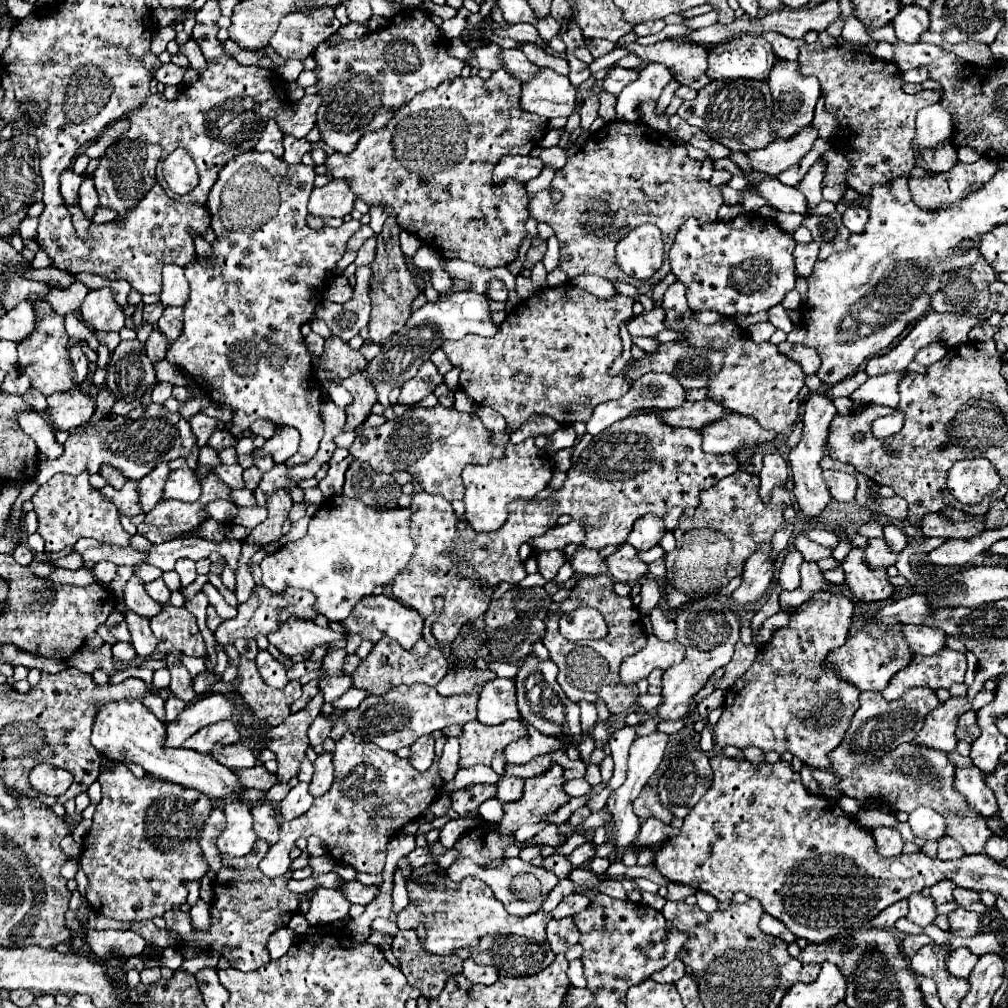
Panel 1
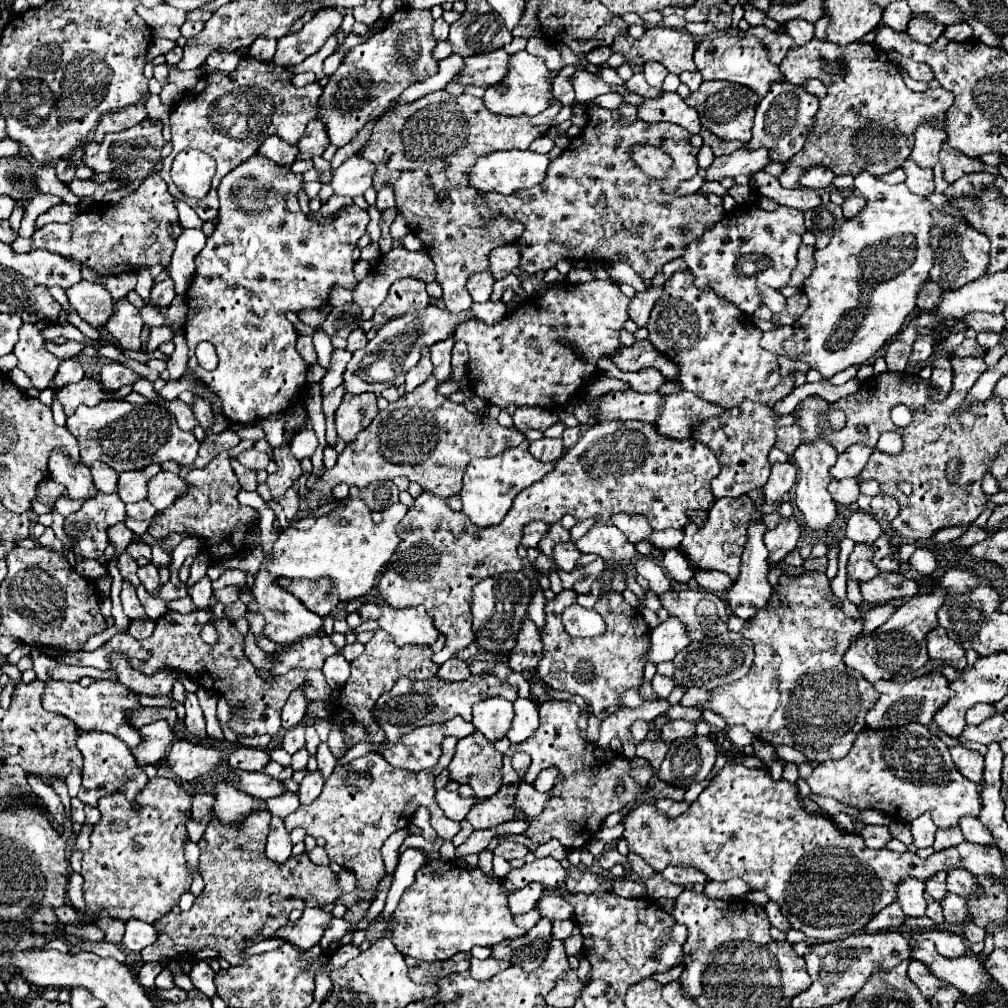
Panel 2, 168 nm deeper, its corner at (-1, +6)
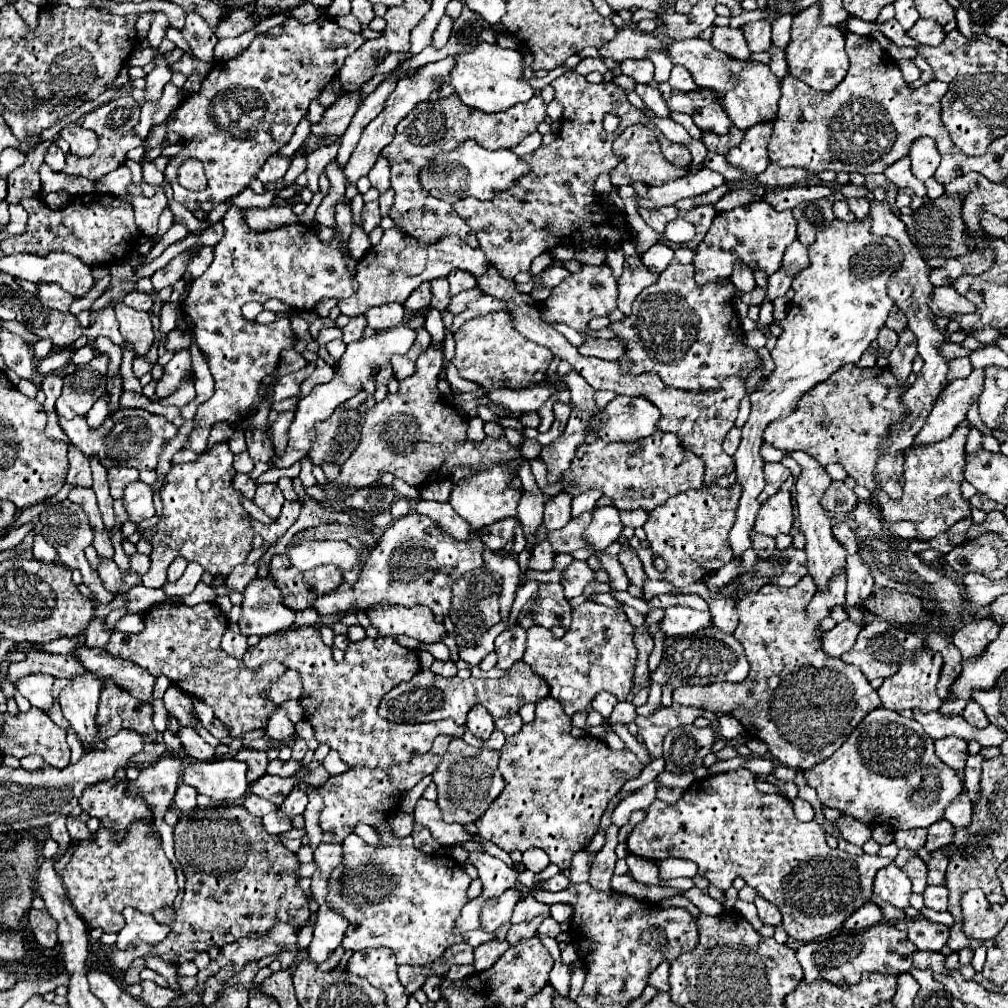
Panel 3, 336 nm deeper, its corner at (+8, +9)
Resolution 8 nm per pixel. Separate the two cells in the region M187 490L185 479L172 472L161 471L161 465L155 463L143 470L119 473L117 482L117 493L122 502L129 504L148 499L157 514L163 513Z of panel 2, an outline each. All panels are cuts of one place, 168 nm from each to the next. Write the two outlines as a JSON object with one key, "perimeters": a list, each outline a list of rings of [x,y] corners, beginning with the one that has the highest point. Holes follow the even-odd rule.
{"perimeters":[[[[151,464],[143,470],[124,471],[119,473],[117,493],[125,504],[140,502],[147,499],[149,479],[161,472],[160,464]]],[[[161,471],[149,479],[147,489],[148,502],[156,508],[156,513],[159,514],[168,509],[176,498],[183,495],[188,490],[188,486],[185,479],[180,478],[178,474]]]]}

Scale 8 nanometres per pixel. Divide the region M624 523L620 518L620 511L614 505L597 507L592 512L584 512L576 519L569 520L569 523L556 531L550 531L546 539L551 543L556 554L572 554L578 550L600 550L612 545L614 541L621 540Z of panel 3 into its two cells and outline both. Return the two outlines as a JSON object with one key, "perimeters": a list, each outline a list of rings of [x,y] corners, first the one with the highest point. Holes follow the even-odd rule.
{"perimeters":[[[[614,505],[597,507],[592,511],[592,521],[583,533],[584,539],[592,544],[592,550],[600,550],[621,540],[624,523],[620,518],[620,511]]],[[[584,512],[576,519],[556,531],[550,531],[546,539],[556,554],[572,554],[578,550],[592,550],[592,544],[584,539],[583,533],[592,521],[592,512]]]]}

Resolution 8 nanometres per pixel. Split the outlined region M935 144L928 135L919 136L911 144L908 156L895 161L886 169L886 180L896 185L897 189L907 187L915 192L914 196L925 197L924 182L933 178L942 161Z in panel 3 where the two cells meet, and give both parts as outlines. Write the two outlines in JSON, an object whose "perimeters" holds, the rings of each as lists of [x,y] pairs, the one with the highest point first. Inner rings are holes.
{"perimeters":[[[[928,135],[919,136],[911,144],[909,151],[910,167],[912,173],[921,182],[926,182],[933,178],[937,167],[939,167],[942,157],[936,147],[934,139]]],[[[909,156],[902,157],[899,161],[892,163],[884,174],[886,180],[896,185],[897,189],[907,187],[915,192],[914,196],[925,197],[926,188],[924,182],[919,181],[912,173]]]]}

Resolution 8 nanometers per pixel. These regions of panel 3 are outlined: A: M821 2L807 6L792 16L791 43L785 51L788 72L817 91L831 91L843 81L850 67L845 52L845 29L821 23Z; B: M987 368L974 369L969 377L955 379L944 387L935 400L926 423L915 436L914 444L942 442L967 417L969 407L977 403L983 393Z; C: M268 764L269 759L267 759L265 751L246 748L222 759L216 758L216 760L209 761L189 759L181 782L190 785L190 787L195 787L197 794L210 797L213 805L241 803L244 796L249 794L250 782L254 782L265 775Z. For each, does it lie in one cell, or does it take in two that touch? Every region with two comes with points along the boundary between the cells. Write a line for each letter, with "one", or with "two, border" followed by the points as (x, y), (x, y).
A: one
B: one
C: two, border (231, 756), (245, 764), (245, 775), (249, 782)

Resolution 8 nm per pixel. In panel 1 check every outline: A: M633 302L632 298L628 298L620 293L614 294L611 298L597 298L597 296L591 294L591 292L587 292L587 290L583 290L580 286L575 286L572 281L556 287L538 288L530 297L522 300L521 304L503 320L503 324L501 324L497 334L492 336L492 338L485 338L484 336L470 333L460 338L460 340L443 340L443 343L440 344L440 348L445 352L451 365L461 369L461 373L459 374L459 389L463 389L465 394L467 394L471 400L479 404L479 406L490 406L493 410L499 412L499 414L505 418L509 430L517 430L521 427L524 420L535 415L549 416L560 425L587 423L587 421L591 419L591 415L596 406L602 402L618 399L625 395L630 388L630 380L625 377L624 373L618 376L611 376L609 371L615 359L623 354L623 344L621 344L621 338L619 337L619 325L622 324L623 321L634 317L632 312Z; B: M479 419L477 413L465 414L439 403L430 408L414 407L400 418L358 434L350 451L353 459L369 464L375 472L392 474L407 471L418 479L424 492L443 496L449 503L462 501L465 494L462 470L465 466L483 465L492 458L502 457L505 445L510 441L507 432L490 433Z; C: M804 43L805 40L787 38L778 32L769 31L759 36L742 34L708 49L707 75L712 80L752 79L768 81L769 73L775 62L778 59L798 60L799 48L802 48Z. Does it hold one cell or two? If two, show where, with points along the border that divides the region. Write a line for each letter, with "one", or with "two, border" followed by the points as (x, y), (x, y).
A: one
B: one
C: two, border (762, 34), (762, 37), (771, 46), (771, 50), (778, 58)

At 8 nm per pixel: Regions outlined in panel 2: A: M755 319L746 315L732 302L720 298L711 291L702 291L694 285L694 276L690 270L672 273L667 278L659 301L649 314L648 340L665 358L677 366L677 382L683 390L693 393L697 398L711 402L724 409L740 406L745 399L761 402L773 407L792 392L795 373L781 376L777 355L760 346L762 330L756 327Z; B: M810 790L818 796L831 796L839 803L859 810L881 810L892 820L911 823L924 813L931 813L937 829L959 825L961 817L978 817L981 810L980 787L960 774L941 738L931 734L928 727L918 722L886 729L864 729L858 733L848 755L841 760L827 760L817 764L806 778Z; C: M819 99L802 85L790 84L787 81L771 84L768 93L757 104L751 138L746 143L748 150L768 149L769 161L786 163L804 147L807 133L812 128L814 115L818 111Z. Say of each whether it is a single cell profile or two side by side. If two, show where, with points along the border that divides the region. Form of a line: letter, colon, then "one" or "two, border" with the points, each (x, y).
A: one
B: one
C: one

